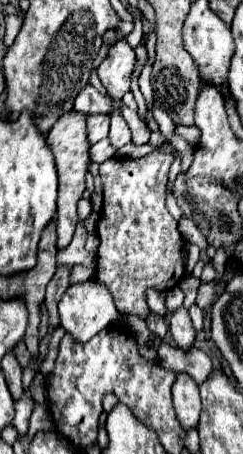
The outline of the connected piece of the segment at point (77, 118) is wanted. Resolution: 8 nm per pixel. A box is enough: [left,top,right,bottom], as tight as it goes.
[46,111,90,249]

